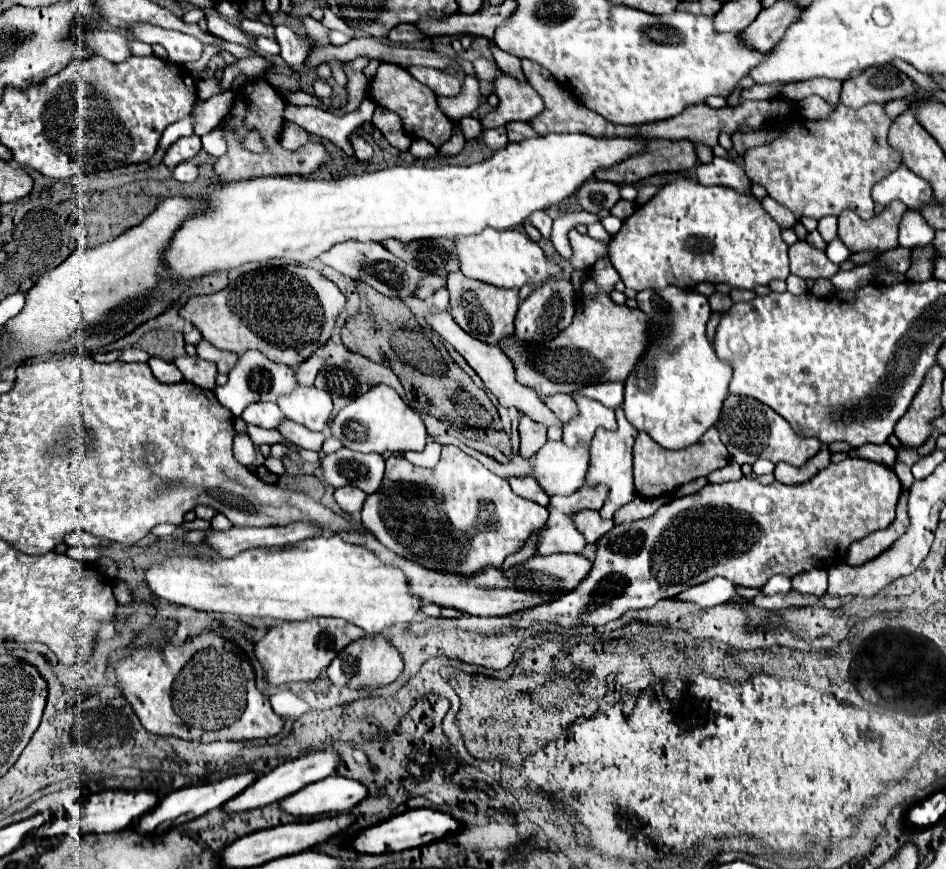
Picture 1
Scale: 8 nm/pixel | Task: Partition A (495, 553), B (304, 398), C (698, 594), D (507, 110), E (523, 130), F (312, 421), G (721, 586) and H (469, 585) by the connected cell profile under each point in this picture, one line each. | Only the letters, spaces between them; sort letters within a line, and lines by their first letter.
A
B F
C G
D
E
H

